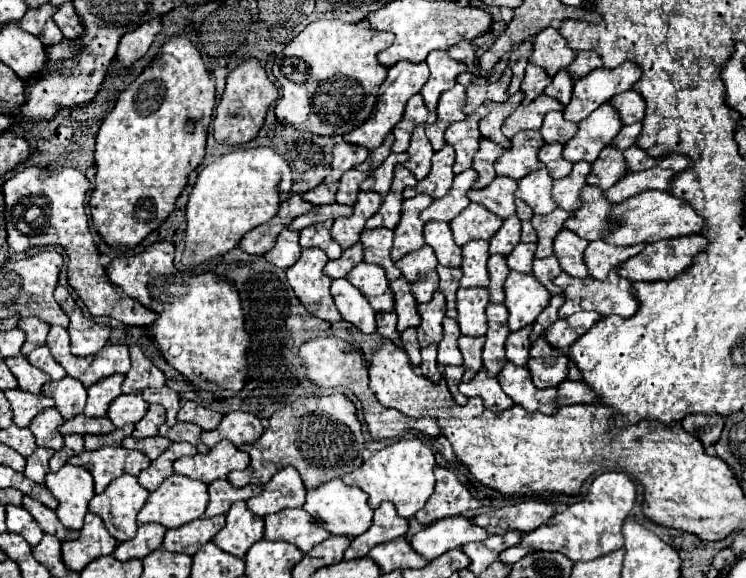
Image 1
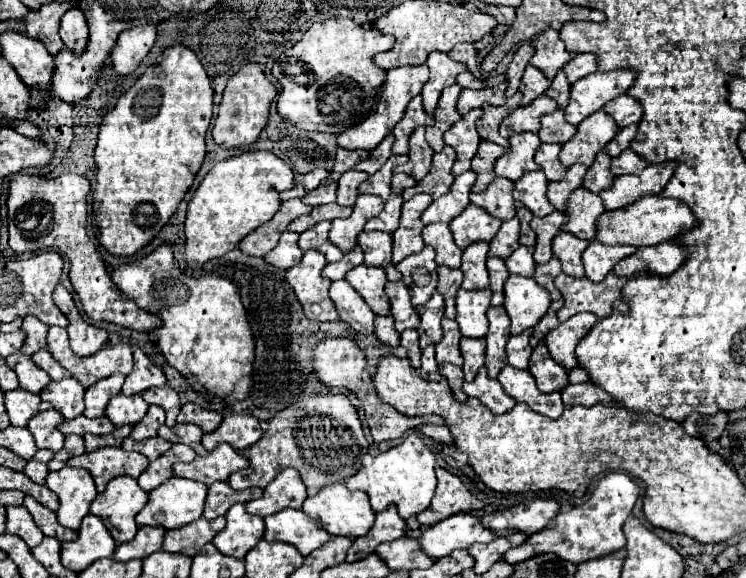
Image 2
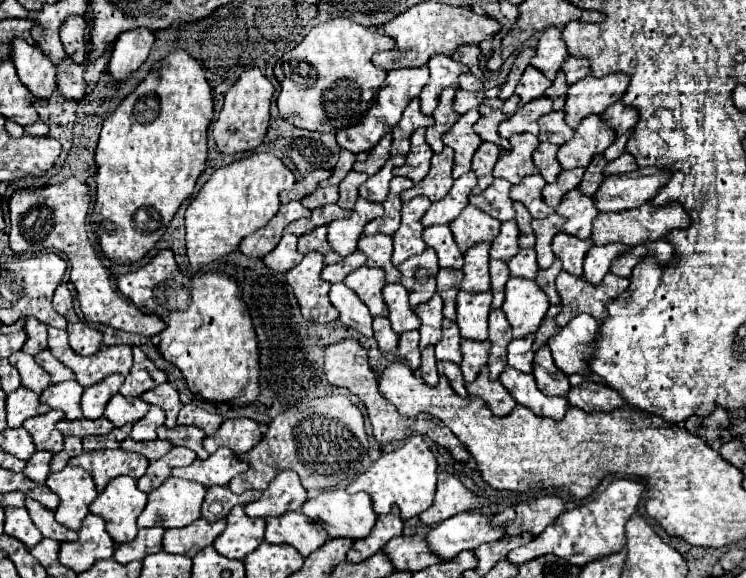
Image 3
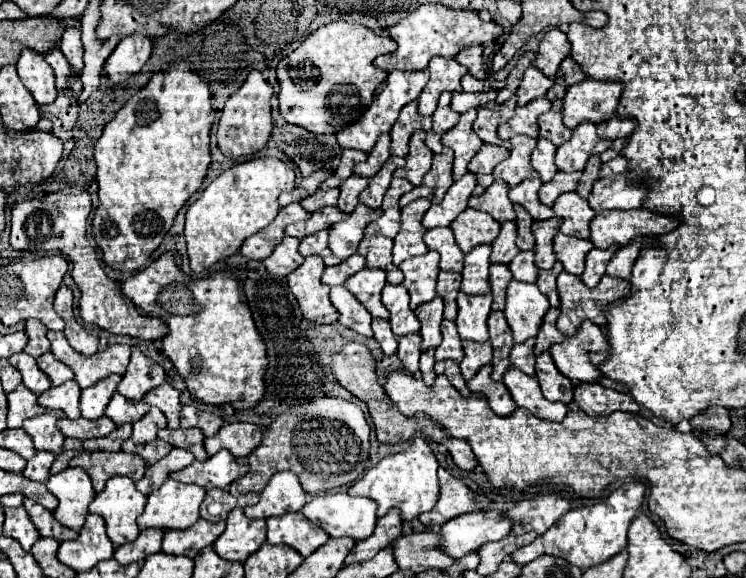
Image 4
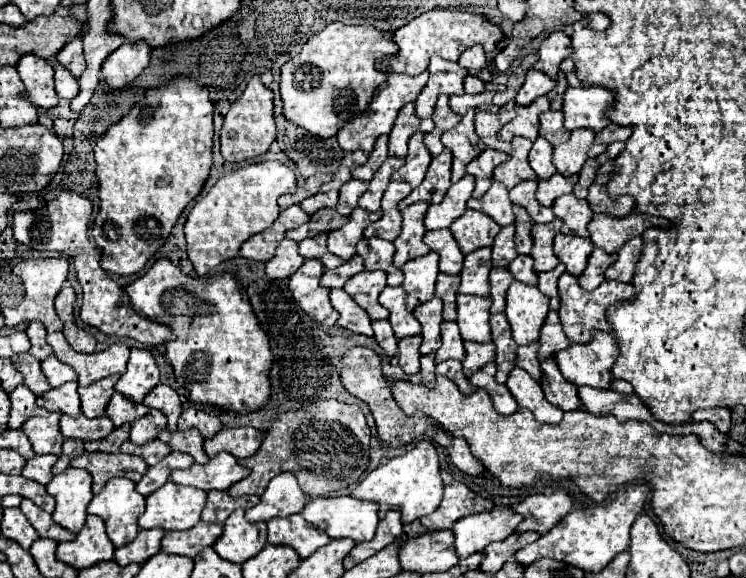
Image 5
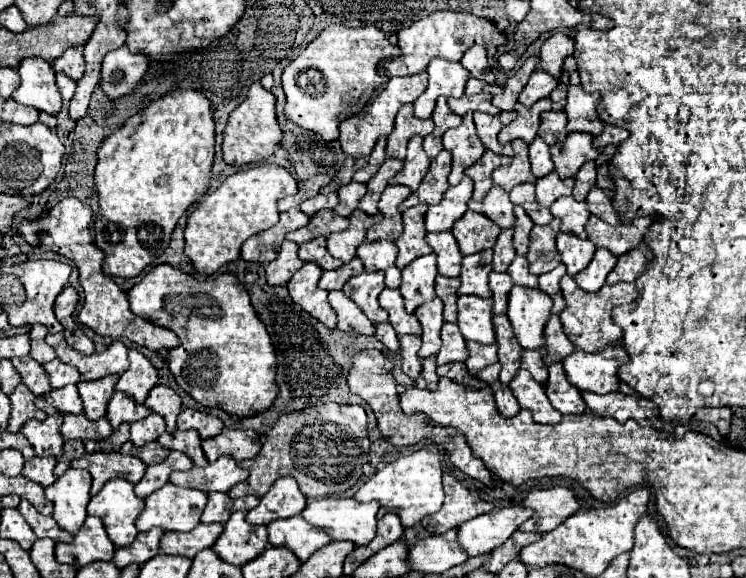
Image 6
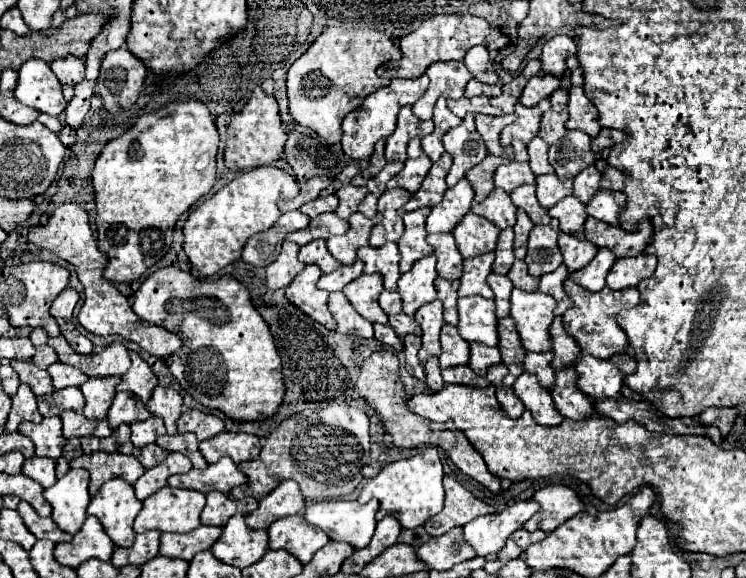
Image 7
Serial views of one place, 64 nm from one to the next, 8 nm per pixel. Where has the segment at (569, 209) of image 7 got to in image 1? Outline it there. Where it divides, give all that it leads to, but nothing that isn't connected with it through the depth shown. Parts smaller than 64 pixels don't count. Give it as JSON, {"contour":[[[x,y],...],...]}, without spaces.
{"contour":[[[584,186],[580,200],[584,200],[584,204],[564,222],[564,228],[584,240],[602,240],[610,232],[608,214],[612,204],[608,204],[604,192],[596,186]]]}

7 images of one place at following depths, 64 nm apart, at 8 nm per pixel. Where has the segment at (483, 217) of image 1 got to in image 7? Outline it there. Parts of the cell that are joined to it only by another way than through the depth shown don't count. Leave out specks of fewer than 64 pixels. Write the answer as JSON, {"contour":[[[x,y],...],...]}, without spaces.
{"contour":[[[468,212],[452,234],[462,258],[474,258],[486,252],[494,252],[500,230],[492,222]]]}

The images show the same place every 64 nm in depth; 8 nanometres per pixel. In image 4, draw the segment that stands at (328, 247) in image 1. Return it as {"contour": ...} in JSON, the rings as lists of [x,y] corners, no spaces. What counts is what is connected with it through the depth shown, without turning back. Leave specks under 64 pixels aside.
{"contour":[[[320,230],[312,236],[306,236],[300,240],[300,254],[302,256],[310,256],[310,254],[318,254],[322,256],[324,264],[326,266],[336,266],[340,264],[342,260],[338,256],[334,256],[328,248],[328,230]]]}

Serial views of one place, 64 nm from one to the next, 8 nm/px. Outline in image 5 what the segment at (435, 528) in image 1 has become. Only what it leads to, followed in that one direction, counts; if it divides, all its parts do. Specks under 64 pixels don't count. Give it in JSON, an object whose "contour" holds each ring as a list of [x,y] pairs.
{"contour":[[[494,508],[490,512],[472,514],[454,522],[452,532],[456,538],[456,554],[468,558],[482,552],[490,542],[506,540],[516,532],[516,526],[524,520],[522,514],[510,508]]]}

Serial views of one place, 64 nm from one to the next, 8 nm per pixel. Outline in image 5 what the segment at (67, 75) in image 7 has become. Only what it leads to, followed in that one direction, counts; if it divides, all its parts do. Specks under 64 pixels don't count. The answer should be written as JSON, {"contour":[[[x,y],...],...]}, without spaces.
{"contour":[[[74,38],[70,40],[58,54],[56,54],[56,60],[66,66],[68,72],[72,72],[74,78],[80,78],[80,74],[84,72],[86,64],[84,64],[84,56],[82,56],[82,40],[80,38]]]}

